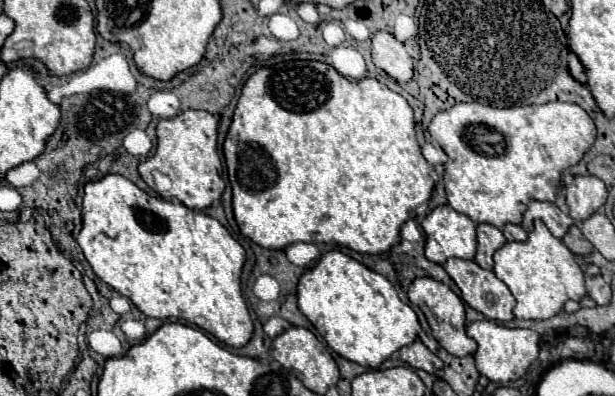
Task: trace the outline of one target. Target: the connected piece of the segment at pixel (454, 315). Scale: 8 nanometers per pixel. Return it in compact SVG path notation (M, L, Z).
M422 277L422 279L414 279L410 289L408 289L408 299L410 303L414 303L416 307L422 309L422 313L426 315L426 321L432 329L434 339L454 357L466 357L472 355L478 345L474 339L470 339L466 335L466 313L464 313L464 303L462 299L444 283L434 281L430 277Z

